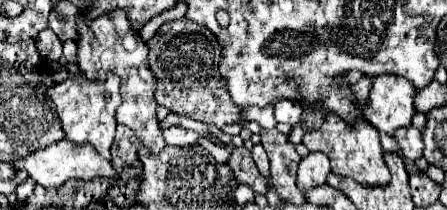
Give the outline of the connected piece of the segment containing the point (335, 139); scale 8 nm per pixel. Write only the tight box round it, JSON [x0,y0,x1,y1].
[302,114,390,186]

